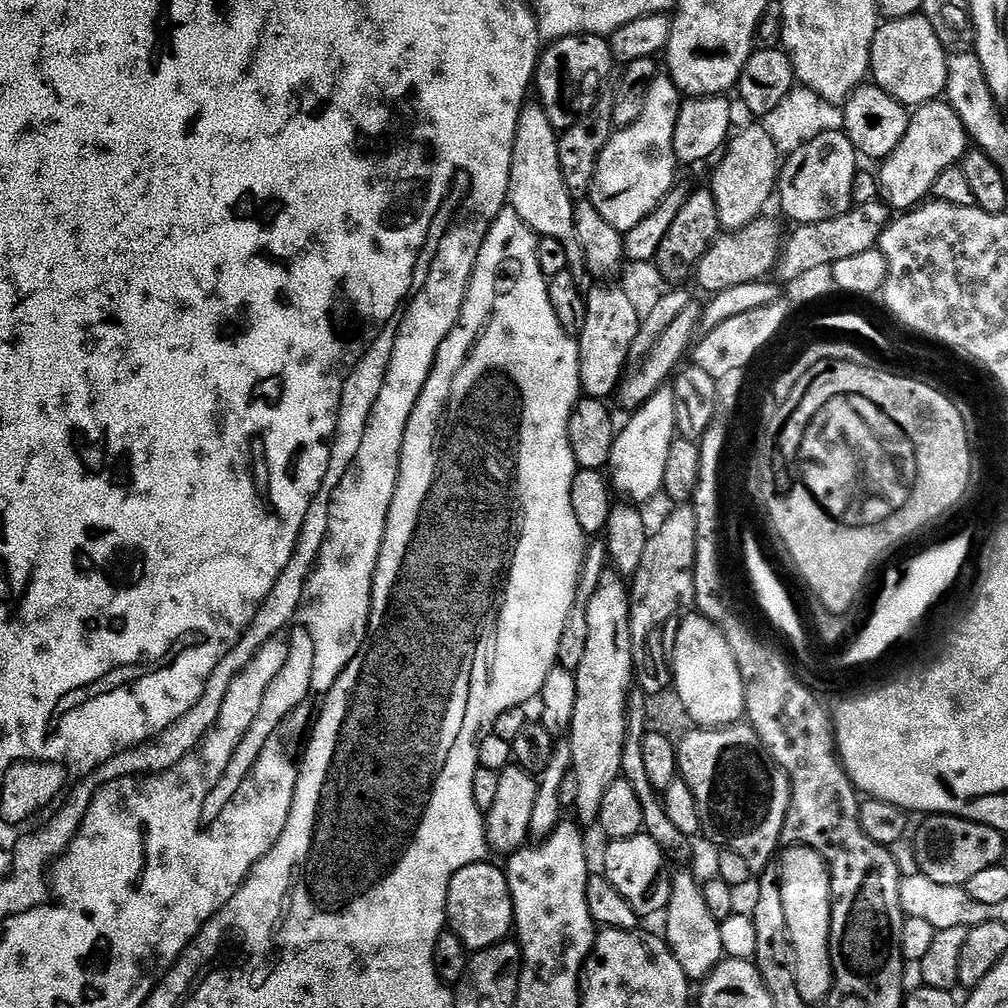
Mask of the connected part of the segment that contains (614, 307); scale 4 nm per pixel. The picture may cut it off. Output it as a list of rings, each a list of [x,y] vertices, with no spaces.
[[[620,286],[614,288],[588,288],[584,305],[584,326],[580,329],[580,387],[585,397],[607,401],[620,387],[626,376],[624,367],[630,364],[629,356],[634,338],[640,331],[641,318],[626,298]]]

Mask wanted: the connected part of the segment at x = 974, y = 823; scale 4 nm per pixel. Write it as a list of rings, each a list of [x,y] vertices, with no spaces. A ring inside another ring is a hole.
[[[929,815],[916,832],[916,864],[919,875],[930,878],[930,882],[942,882],[946,886],[963,885],[974,878],[974,874],[986,870],[986,866],[1001,863],[1004,856],[1005,833],[977,820],[966,820],[962,816]]]

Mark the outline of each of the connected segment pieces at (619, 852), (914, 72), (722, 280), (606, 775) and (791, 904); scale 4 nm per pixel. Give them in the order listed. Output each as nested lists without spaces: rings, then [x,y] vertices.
[[[647,834],[613,840],[607,846],[602,875],[608,879],[610,886],[614,886],[614,890],[637,917],[663,913],[670,902],[673,878],[673,873],[668,872],[668,864],[664,861],[665,849]]]
[[[923,14],[897,20],[884,20],[876,29],[872,43],[870,76],[890,98],[909,110],[915,110],[931,100],[939,100],[948,87],[948,58],[944,44],[934,34],[934,26]]]
[[[759,218],[746,225],[740,231],[721,235],[708,247],[706,255],[694,273],[695,279],[700,279],[702,287],[708,294],[715,294],[722,290],[730,290],[736,284],[749,284],[755,280],[763,281],[764,276],[775,269],[782,249],[782,235],[780,228],[772,220]]]
[[[605,570],[600,573],[594,594],[586,601],[586,654],[582,654],[582,662],[574,670],[577,700],[570,727],[571,775],[578,782],[574,811],[585,825],[595,825],[599,821],[606,790],[610,790],[615,780],[621,779],[622,750],[628,741],[628,687],[634,684],[629,591],[625,577],[615,570]]]
[[[797,843],[779,853],[778,873],[782,904],[786,909],[786,930],[790,956],[796,969],[796,985],[805,1005],[823,1005],[833,988],[832,975],[832,876],[827,861],[812,848]]]

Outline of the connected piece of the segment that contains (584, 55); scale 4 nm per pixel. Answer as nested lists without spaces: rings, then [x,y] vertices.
[[[567,36],[551,41],[543,49],[536,65],[534,92],[538,102],[546,110],[546,118],[558,130],[574,127],[596,105],[604,79],[614,69],[612,51],[608,40],[602,36]]]

